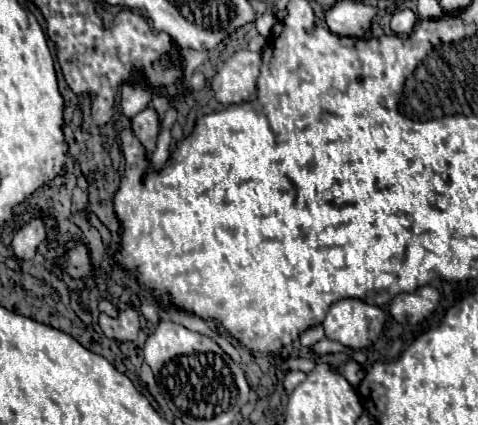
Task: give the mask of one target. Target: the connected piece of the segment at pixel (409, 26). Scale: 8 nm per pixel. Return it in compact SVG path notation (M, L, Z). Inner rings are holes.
M399 10L391 18L391 30L395 34L407 34L413 30L415 22L417 22L417 16L413 10Z

